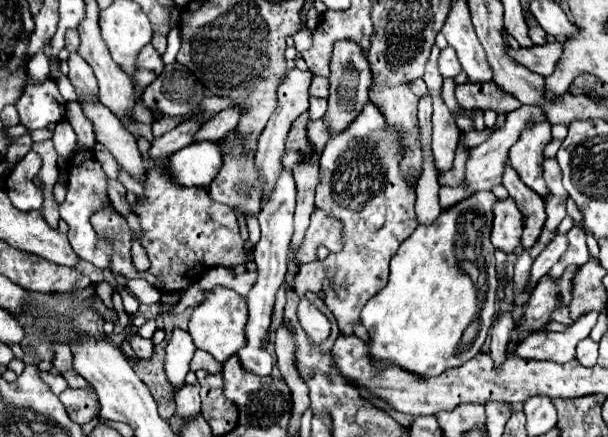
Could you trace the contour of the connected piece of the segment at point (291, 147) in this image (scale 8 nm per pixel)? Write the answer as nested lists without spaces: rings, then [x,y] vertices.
[[[304,113],[292,123],[292,129],[288,133],[282,165],[290,173],[298,163],[310,159],[314,153],[314,147],[308,143],[308,123],[310,123],[310,113]]]

